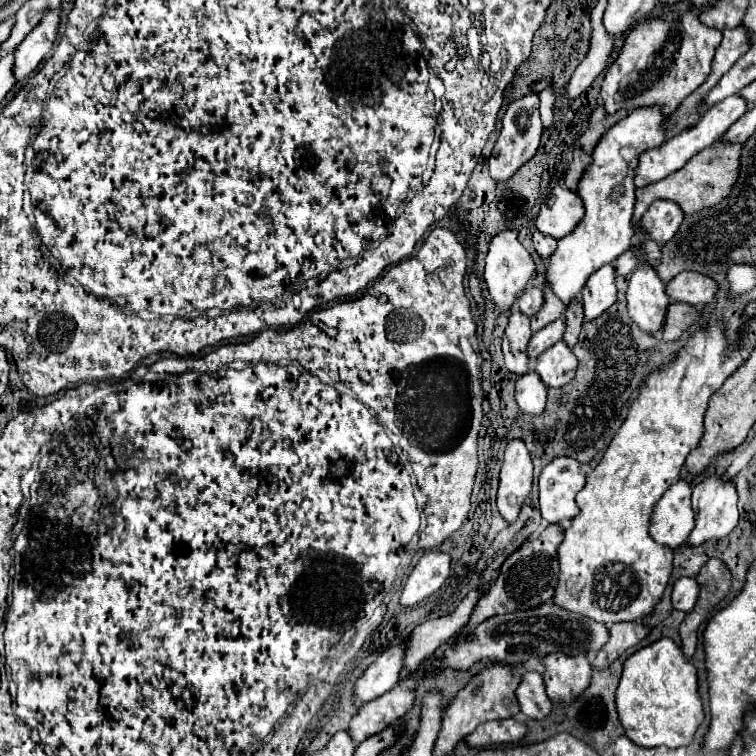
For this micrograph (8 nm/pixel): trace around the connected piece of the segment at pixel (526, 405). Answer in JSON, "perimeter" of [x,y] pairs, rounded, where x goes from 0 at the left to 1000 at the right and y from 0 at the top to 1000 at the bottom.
{"perimeter":[[[701,491],[683,504],[683,533],[696,549],[717,549],[722,538],[722,512],[717,501]]]}

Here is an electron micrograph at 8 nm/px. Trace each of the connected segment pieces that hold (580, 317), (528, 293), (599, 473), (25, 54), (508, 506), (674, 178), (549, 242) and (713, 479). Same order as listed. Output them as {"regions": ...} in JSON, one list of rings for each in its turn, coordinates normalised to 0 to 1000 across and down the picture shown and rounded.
{"regions":[[[[762,396],[757,398],[757,406],[749,409],[749,440],[746,440],[746,454],[759,462],[759,456],[765,454],[765,443],[772,427],[772,414],[770,414],[770,401]]],[[[701,380],[701,382],[696,382],[693,388],[690,388],[690,393],[688,393],[688,398],[685,398],[685,406],[688,406],[688,411],[693,414],[693,417],[706,417],[709,411],[714,411],[714,406],[720,403],[720,388],[714,385],[714,382],[709,382],[709,380]]],[[[937,433],[918,440],[881,488],[862,491],[860,499],[852,501],[852,512],[847,515],[844,528],[836,533],[828,557],[804,589],[796,610],[780,626],[775,644],[762,655],[767,679],[757,687],[757,697],[749,700],[746,716],[738,724],[741,766],[730,790],[735,800],[802,827],[825,821],[847,824],[865,808],[886,769],[892,729],[886,724],[873,724],[873,718],[857,708],[862,671],[873,663],[873,655],[878,655],[878,649],[884,649],[884,644],[899,634],[899,620],[910,599],[923,589],[931,570],[931,546],[939,525],[981,480],[984,472],[979,462],[960,462],[958,433]]],[[[79,12],[63,15],[53,28],[53,33],[42,44],[37,44],[34,52],[24,60],[24,65],[19,67],[19,83],[16,83],[19,104],[24,107],[34,104],[53,86],[53,81],[69,67],[74,38],[77,38],[77,20],[79,20]]],[[[680,581],[672,586],[667,599],[667,615],[661,623],[659,644],[659,676],[672,694],[677,694],[688,671],[704,649],[704,607],[693,583]]],[[[950,187],[950,189],[939,192],[937,197],[929,197],[899,226],[884,231],[876,239],[860,242],[857,247],[841,250],[841,271],[839,271],[836,295],[844,295],[847,287],[854,282],[854,276],[868,263],[889,263],[889,269],[894,269],[905,279],[905,284],[918,284],[918,282],[926,282],[931,276],[942,276],[942,274],[952,271],[968,255],[968,245],[976,242],[981,194],[984,192],[979,192],[979,189]]],[[[706,306],[706,313],[704,313],[704,321],[706,321],[706,329],[714,340],[728,340],[735,329],[735,316],[733,313],[725,313],[725,311],[717,311],[714,306]]],[[[942,626],[937,631],[931,631],[915,652],[915,671],[921,679],[921,697],[910,710],[913,721],[926,721],[937,713],[955,713],[960,710],[974,694],[976,694],[976,673],[974,673],[974,644],[971,636],[960,634],[958,626]]]]}

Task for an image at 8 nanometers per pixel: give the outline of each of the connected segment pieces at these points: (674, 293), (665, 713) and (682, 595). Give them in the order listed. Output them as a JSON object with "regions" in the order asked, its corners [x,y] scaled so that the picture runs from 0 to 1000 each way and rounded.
{"regions":[[[[902,358],[881,377],[881,388],[894,398],[913,401],[918,406],[931,406],[944,398],[950,388],[950,374],[937,364]]],[[[878,843],[857,856],[849,856],[839,866],[833,866],[825,877],[823,898],[815,914],[815,935],[820,954],[825,959],[828,972],[847,988],[870,988],[881,985],[886,991],[907,988],[915,983],[921,964],[931,954],[931,935],[929,922],[923,917],[923,888],[913,880],[902,864],[902,856],[892,851],[886,843]]],[[[902,763],[892,771],[892,782],[889,782],[889,800],[892,806],[899,808],[915,808],[915,803],[921,800],[921,787],[926,787],[926,776],[923,769],[915,763]]]]}

